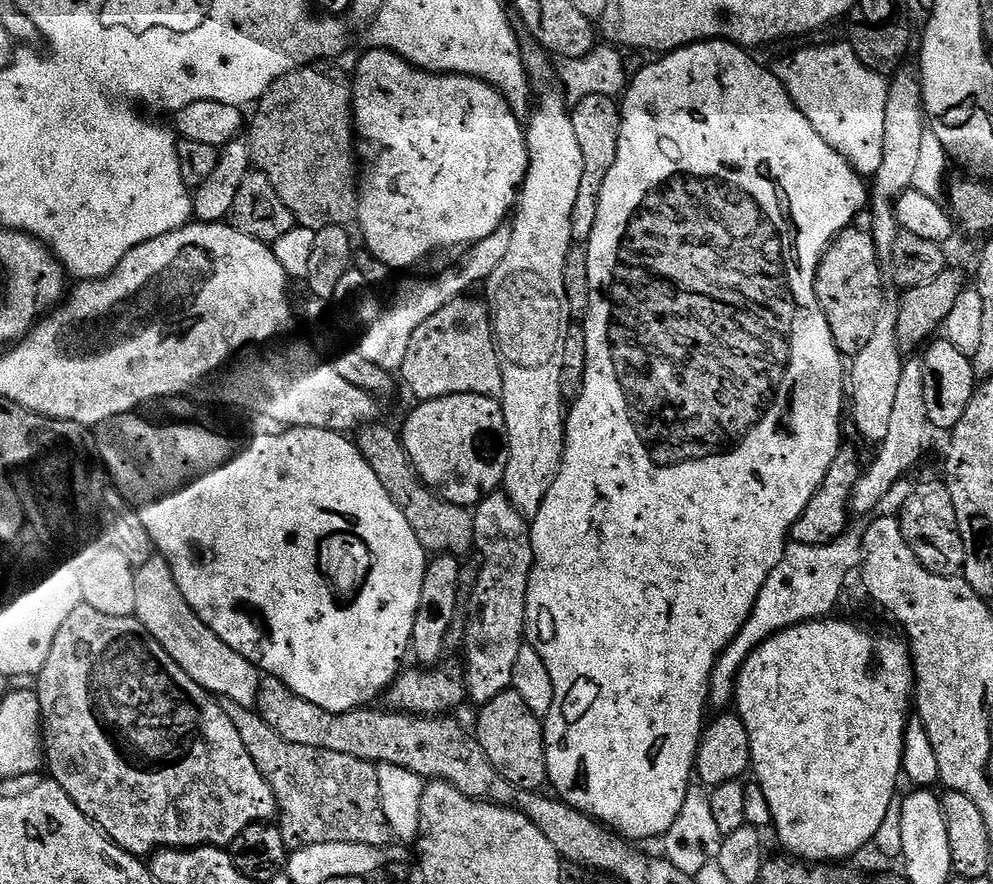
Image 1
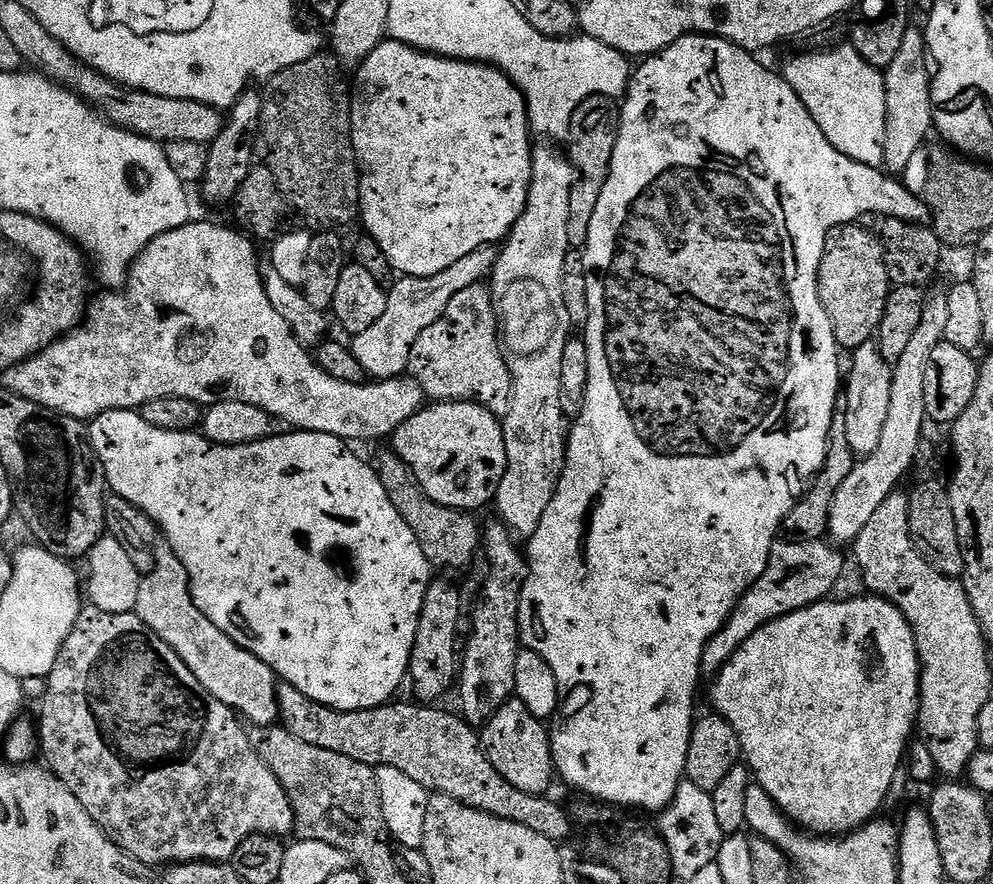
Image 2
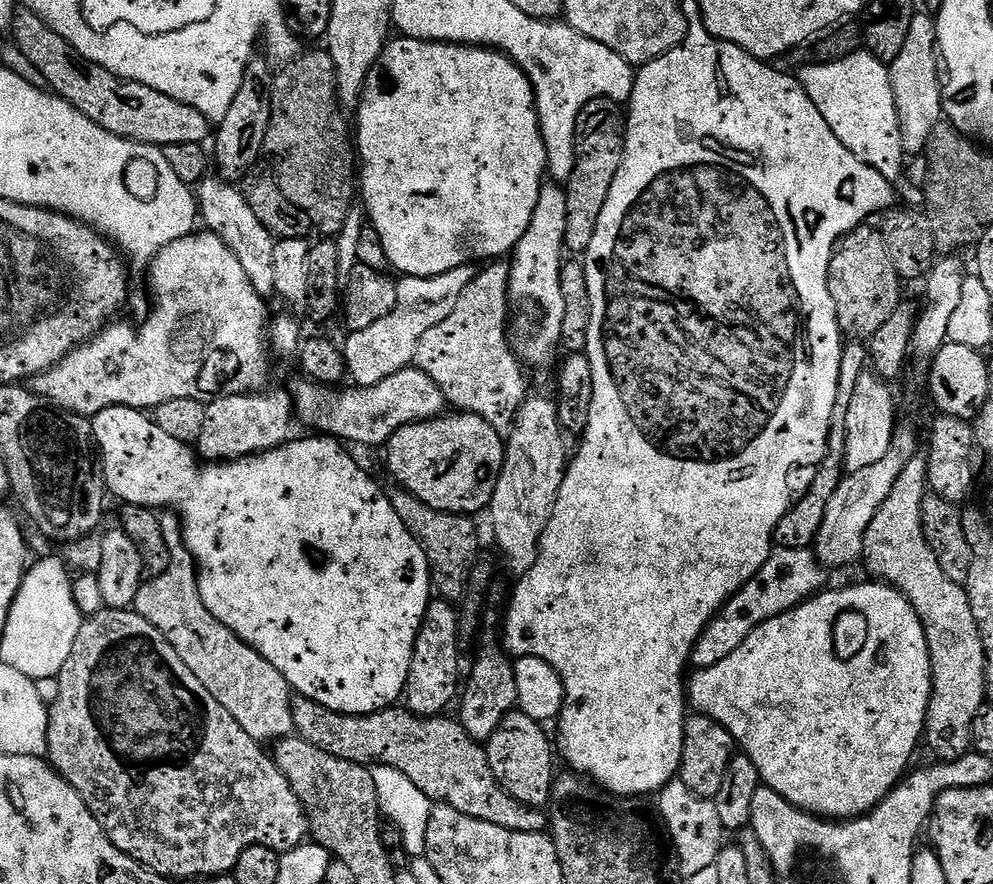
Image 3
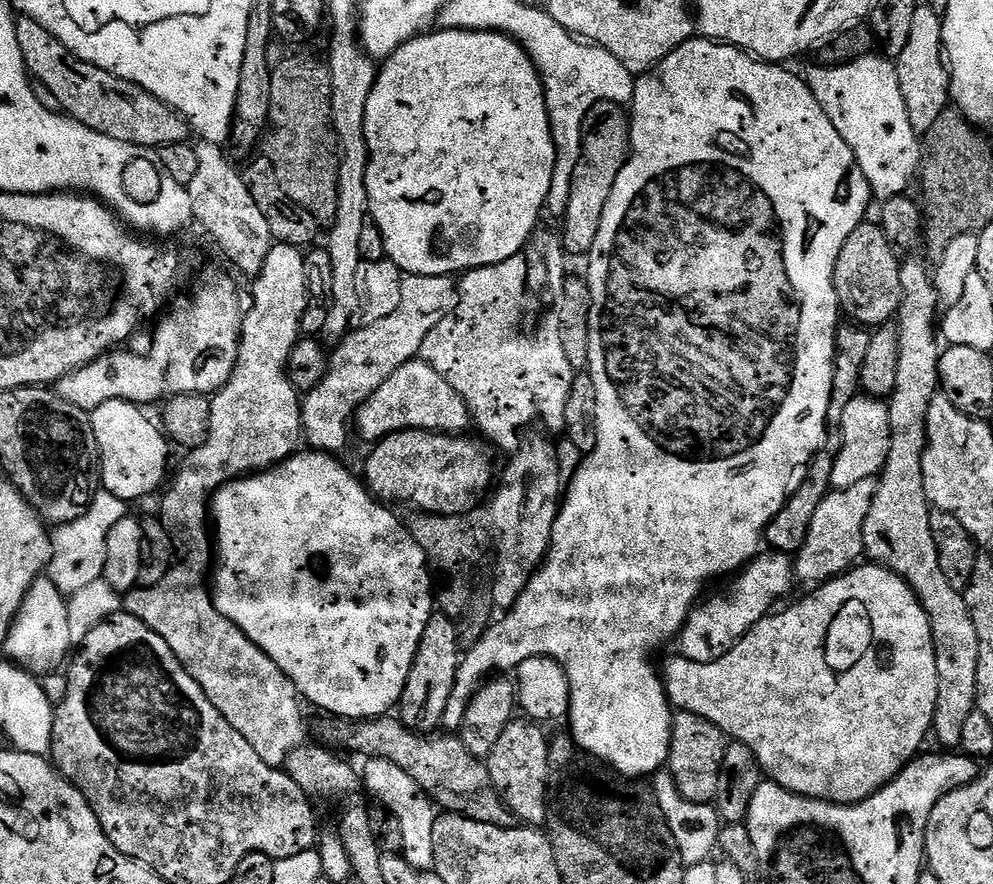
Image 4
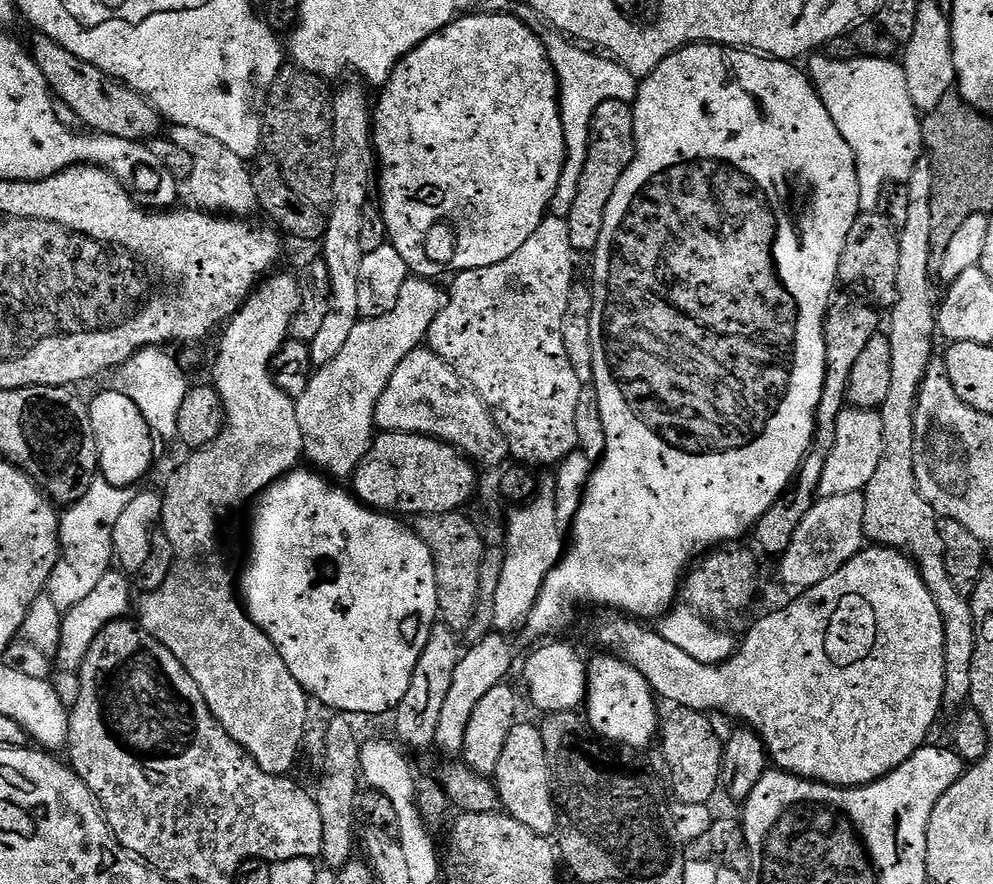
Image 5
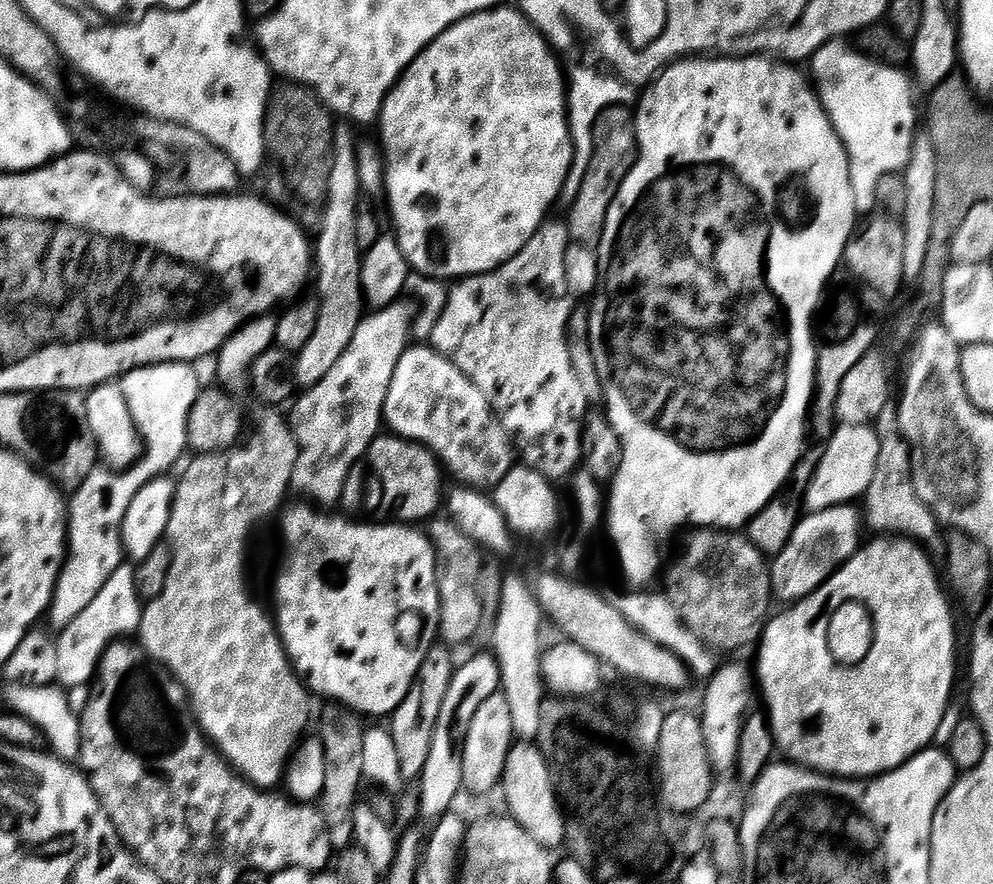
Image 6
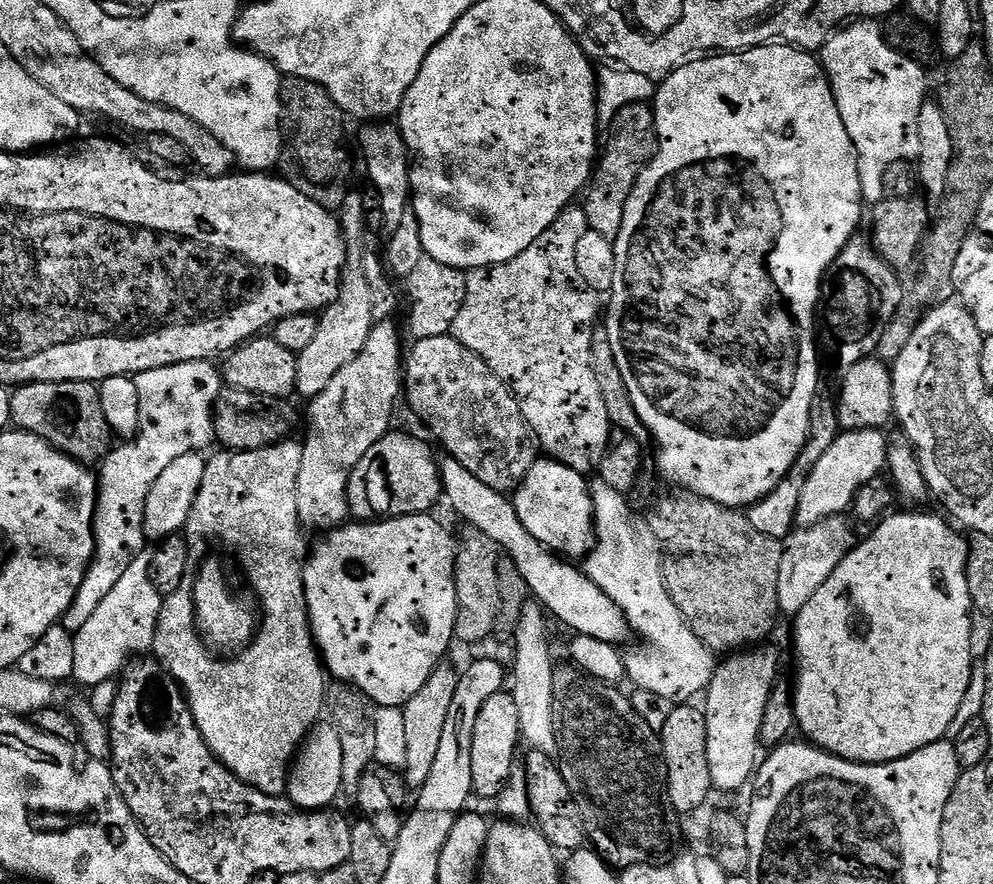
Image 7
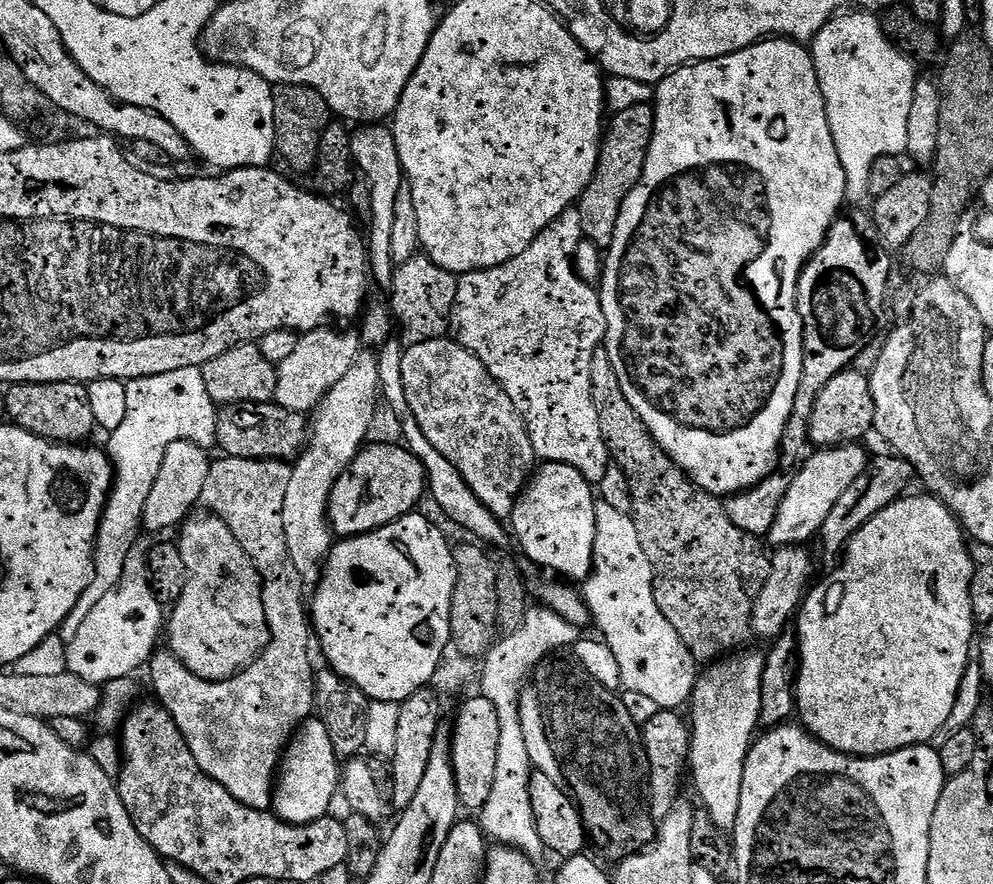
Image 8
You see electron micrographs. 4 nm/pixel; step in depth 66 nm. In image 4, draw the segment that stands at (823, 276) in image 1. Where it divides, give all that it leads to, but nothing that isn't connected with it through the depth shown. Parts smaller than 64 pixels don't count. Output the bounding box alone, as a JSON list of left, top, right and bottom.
[834,222,902,326]

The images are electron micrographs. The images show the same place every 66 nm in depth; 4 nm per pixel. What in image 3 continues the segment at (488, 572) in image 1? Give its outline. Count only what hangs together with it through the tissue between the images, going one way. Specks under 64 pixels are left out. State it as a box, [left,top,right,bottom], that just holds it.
[458,631,518,742]

